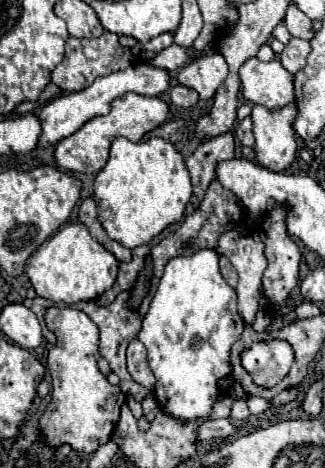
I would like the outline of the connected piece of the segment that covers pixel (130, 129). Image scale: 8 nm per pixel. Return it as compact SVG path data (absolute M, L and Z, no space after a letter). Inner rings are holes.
M128 92L120 98L116 98L112 102L112 110L106 116L96 116L92 120L88 120L78 132L74 132L72 136L60 140L56 144L56 162L66 168L68 172L80 172L80 174L96 174L104 168L106 160L108 160L108 152L110 152L110 144L114 138L124 136L130 142L138 142L142 140L144 134L152 132L156 126L162 126L164 122L168 122L168 118L172 116L170 106L160 100L160 98L150 98L150 96L140 96L134 92Z

